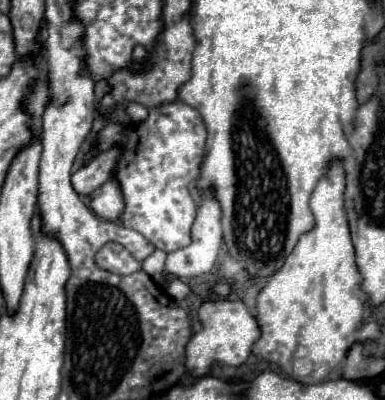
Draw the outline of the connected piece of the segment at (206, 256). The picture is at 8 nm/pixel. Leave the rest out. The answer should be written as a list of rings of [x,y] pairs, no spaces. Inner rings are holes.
[[[203,192],[203,204],[197,210],[197,218],[193,222],[191,228],[191,244],[177,250],[177,252],[169,252],[167,260],[165,260],[165,272],[171,274],[173,278],[195,278],[195,276],[203,276],[207,274],[219,254],[219,246],[223,242],[223,234],[221,234],[221,208],[213,196],[213,192]]]

